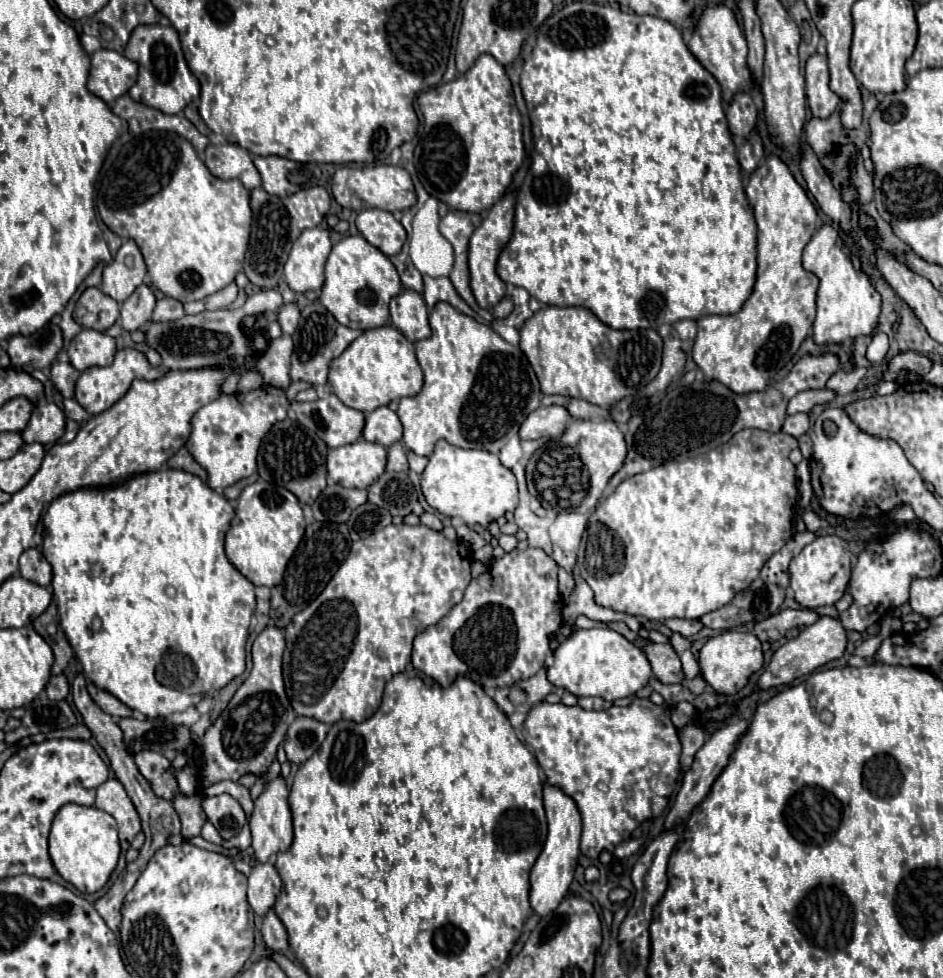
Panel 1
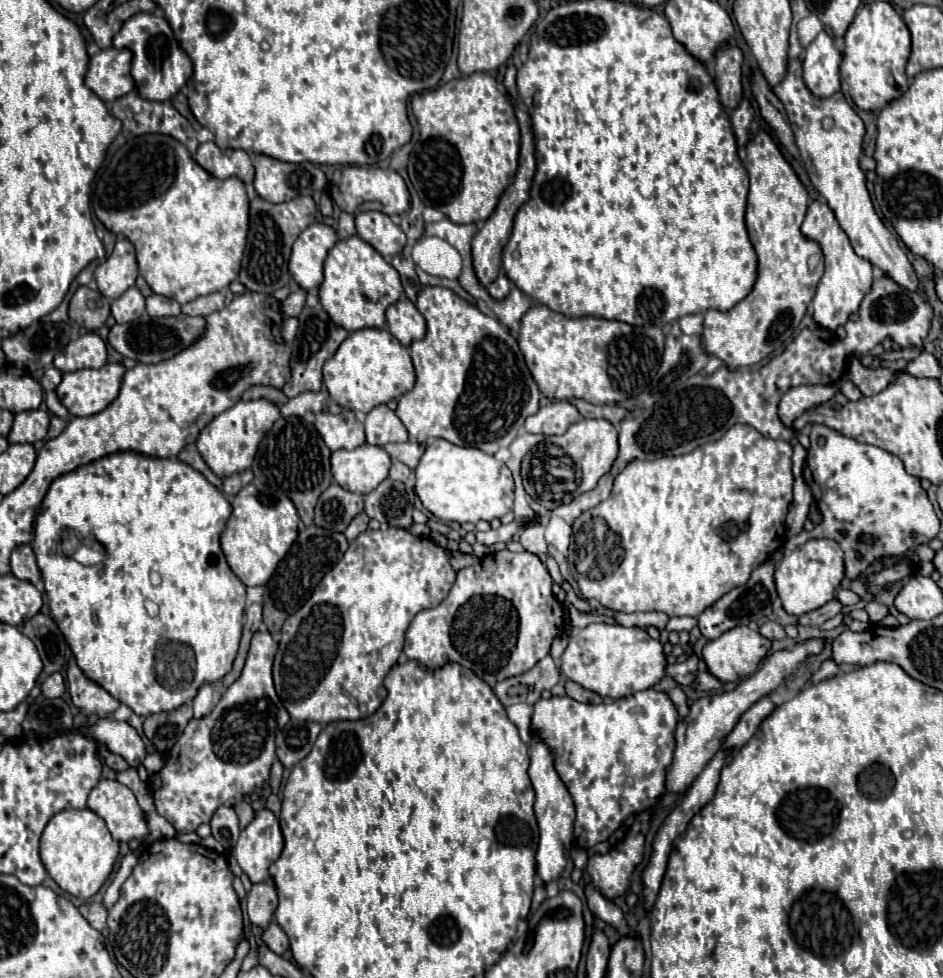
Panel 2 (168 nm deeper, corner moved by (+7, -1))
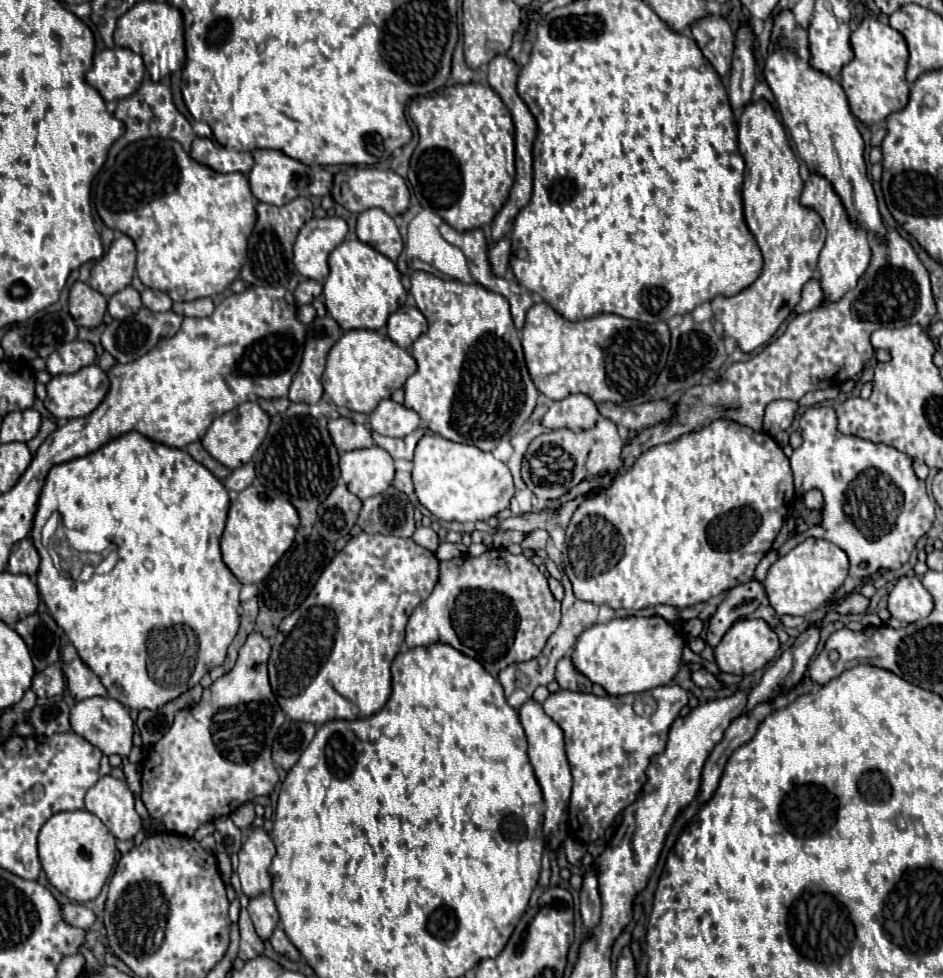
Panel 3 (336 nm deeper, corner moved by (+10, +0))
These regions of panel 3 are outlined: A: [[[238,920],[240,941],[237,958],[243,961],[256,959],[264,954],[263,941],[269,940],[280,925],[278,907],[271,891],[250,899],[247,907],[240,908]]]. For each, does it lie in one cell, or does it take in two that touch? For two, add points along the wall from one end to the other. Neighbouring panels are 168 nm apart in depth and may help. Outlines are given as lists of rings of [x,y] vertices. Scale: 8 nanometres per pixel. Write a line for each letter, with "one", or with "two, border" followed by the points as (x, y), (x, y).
A: two, border (247, 907), (254, 931), (262, 941)

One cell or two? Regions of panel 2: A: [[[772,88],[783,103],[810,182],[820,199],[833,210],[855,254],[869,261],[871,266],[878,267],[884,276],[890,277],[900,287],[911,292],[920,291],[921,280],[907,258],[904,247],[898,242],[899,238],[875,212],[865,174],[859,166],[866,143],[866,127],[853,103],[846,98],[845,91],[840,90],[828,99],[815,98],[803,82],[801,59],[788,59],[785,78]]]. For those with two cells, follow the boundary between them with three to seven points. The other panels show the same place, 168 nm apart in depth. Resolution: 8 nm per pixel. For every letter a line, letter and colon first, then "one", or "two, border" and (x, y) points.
A: one

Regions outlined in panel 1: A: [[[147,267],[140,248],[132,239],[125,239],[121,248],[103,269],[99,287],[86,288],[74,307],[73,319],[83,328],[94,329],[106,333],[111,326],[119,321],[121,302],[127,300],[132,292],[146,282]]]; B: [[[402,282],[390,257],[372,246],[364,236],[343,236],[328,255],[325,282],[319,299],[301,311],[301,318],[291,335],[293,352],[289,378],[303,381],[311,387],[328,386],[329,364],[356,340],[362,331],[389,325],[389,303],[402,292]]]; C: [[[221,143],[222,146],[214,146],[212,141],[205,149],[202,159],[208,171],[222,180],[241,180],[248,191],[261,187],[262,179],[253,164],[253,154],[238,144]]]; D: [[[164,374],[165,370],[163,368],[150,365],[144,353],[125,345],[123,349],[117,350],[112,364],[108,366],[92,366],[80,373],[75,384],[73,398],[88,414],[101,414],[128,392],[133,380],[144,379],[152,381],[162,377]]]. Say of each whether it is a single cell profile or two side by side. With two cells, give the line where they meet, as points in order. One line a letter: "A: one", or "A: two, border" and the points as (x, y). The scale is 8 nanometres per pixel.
A: two, border (99, 287), (100, 290), (120, 303)
B: two, border (319, 298), (319, 301), (337, 321), (348, 327), (358, 328), (361, 331)
C: one
D: one

